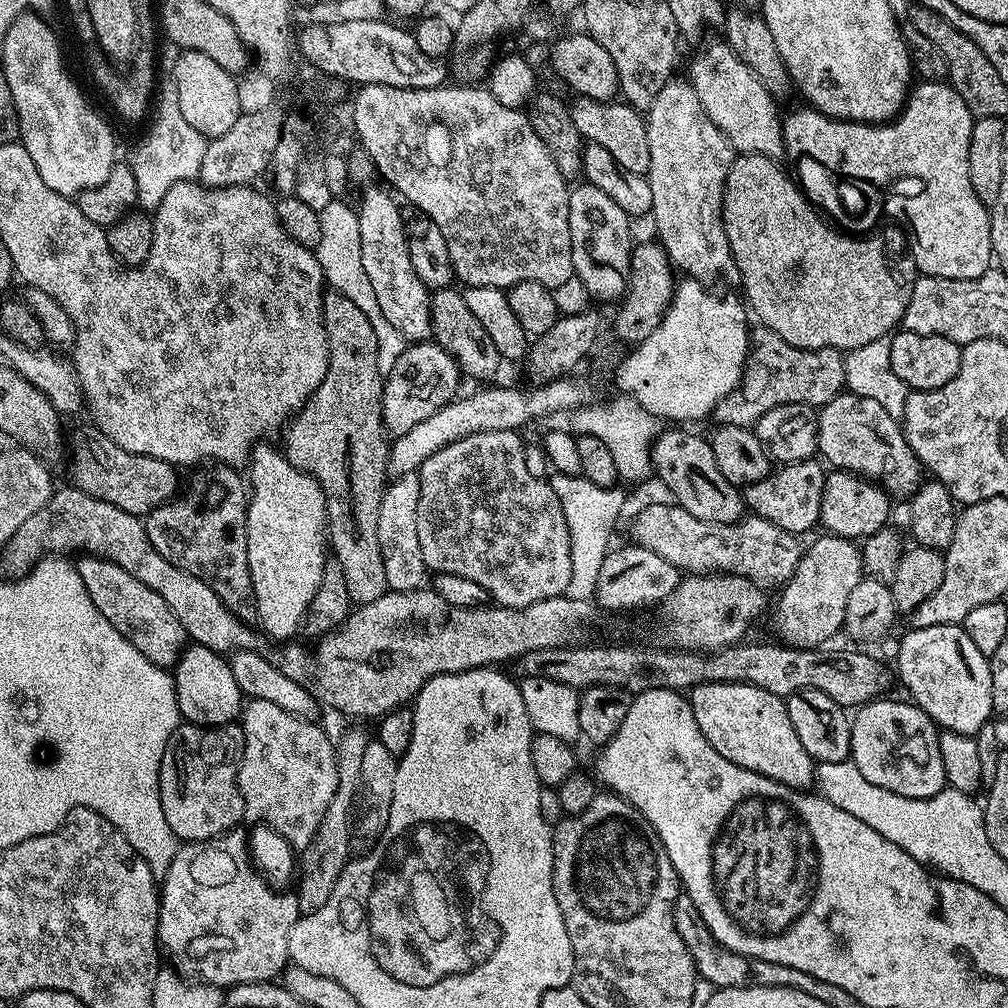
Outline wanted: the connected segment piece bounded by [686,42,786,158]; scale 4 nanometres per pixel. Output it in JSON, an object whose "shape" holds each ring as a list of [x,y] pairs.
{"shape":[[[727,42],[719,43],[708,44],[705,48],[698,49],[692,56],[692,65],[689,66],[686,76],[698,94],[698,102],[706,110],[710,122],[714,122],[714,126],[718,126],[718,130],[722,130],[722,134],[737,153],[757,152],[760,156],[783,157],[786,152],[784,130],[781,115],[776,114],[776,106],[772,102],[773,93],[769,92],[768,87],[756,77],[754,70],[750,70],[750,66],[746,66],[744,57],[736,56],[734,50],[730,50]]]}

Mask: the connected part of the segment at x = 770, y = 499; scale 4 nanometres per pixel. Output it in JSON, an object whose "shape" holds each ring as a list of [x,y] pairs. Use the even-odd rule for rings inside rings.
{"shape":[[[819,459],[799,460],[793,464],[785,464],[769,472],[766,478],[747,485],[742,495],[747,511],[763,520],[774,522],[782,530],[793,534],[808,532],[820,524],[822,510],[822,486],[826,468]]]}

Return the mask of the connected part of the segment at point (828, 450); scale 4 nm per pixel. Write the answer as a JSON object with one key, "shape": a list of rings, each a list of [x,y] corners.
{"shape":[[[845,390],[819,409],[816,425],[819,455],[829,465],[832,463],[833,469],[875,480],[893,498],[911,498],[919,490],[922,483],[920,460],[906,442],[901,421],[890,418],[879,402]]]}

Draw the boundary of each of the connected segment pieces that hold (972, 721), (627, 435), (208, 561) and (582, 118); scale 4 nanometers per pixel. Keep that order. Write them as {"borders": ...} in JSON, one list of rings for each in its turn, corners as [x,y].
{"borders":[[[[943,624],[908,630],[900,640],[894,668],[899,683],[901,680],[909,692],[911,703],[921,708],[937,729],[975,737],[982,726],[993,719],[988,658],[970,642],[970,634],[966,634],[961,625]]],[[[616,394],[609,404],[604,404],[601,408],[588,407],[581,406],[571,413],[571,431],[581,436],[592,434],[602,441],[610,449],[610,454],[614,454],[614,466],[618,466],[621,481],[639,482],[651,477],[652,441],[658,435],[656,417],[651,416],[637,400],[627,394]]],[[[216,464],[205,467],[192,480],[188,493],[177,495],[167,504],[149,512],[144,529],[158,554],[174,566],[202,578],[220,601],[245,622],[256,620],[256,599],[250,582],[246,554],[248,498],[246,480],[235,467]]],[[[576,96],[573,101],[570,111],[580,137],[589,144],[604,147],[618,166],[639,176],[647,176],[650,170],[650,138],[646,138],[645,117],[637,109],[616,100],[591,100]]]]}

